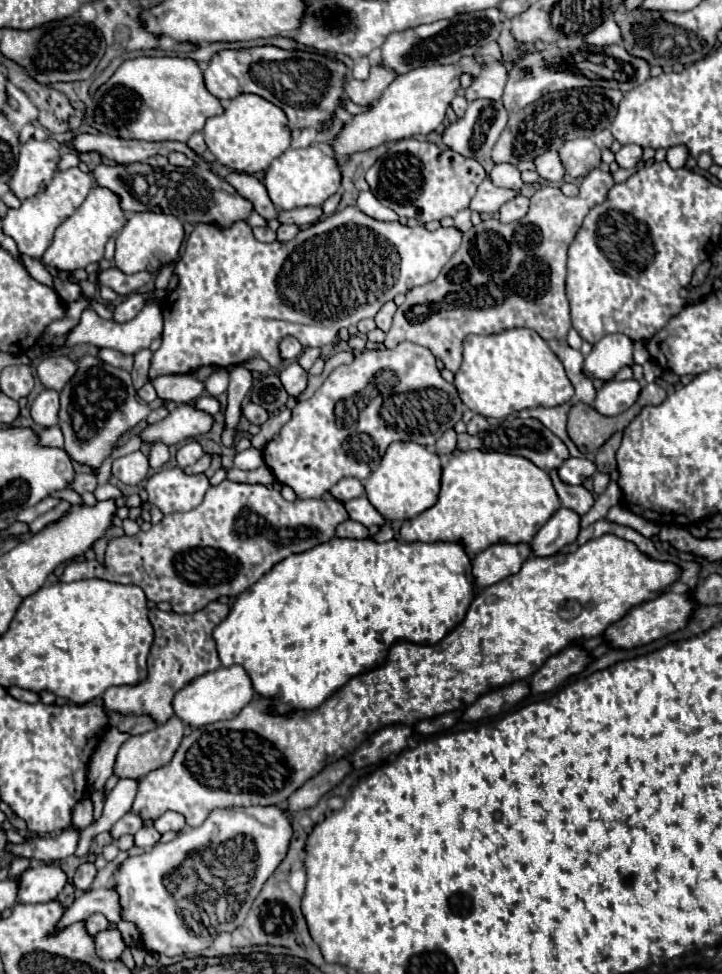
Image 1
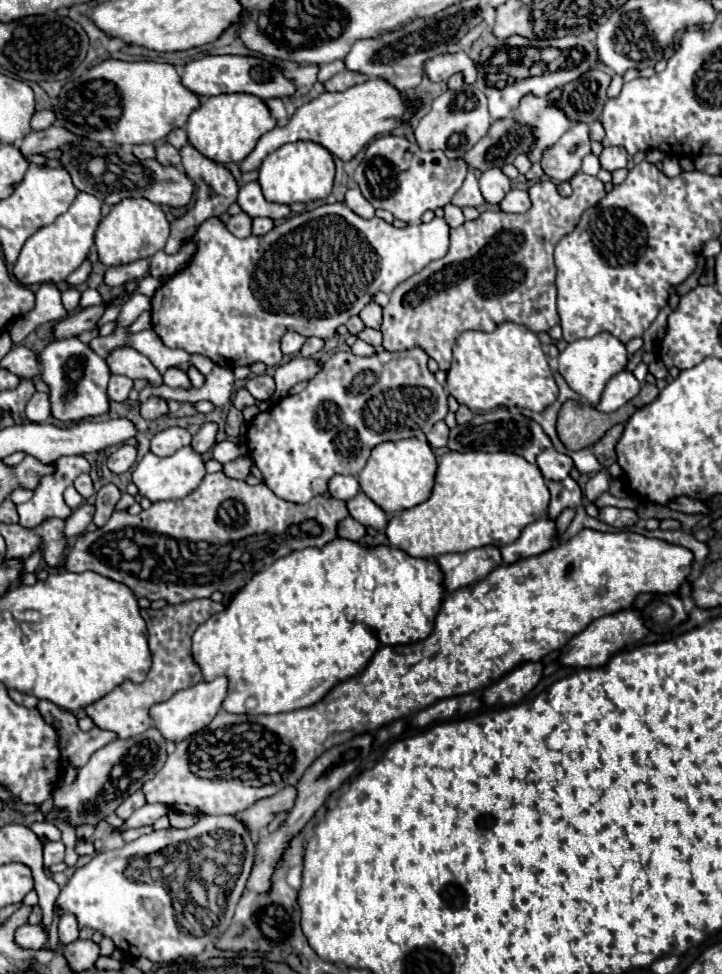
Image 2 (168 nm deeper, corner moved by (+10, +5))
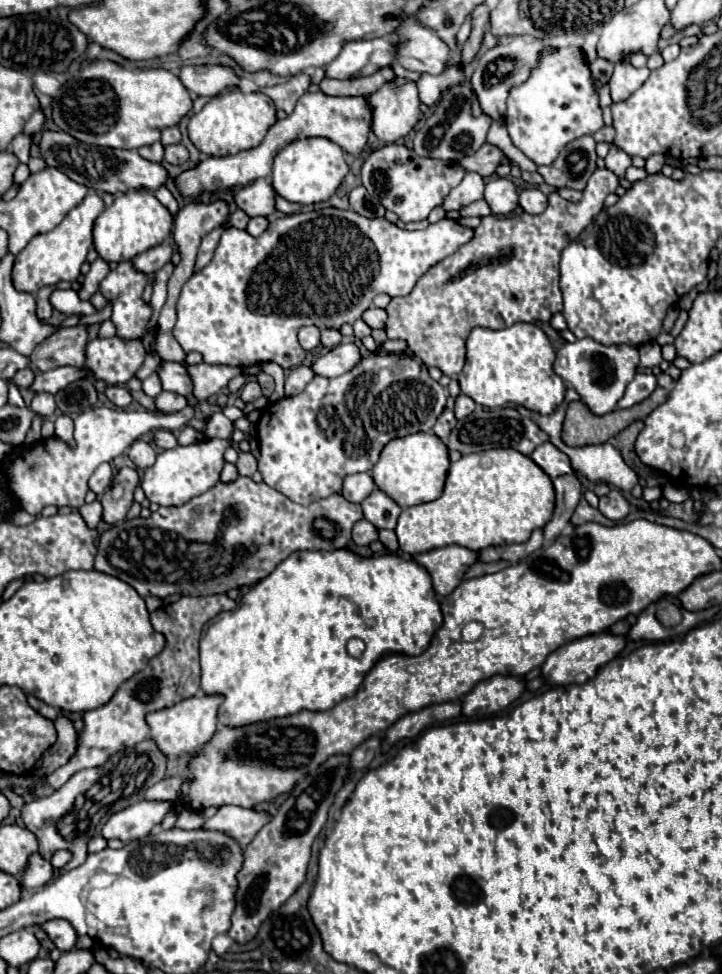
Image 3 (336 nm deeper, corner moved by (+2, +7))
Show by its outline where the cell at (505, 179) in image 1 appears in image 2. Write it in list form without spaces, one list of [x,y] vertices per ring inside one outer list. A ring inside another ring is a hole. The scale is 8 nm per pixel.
[[[492,168],[488,172],[482,172],[480,176],[480,192],[488,204],[500,204],[502,198],[510,190],[510,180],[504,176],[500,168]]]

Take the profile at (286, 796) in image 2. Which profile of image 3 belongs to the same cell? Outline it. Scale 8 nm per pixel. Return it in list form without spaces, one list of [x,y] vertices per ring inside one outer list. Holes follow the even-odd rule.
[[[220,806],[218,812],[204,822],[204,828],[222,830],[228,836],[236,838],[242,846],[248,846],[248,842],[252,842],[252,838],[256,836],[256,830],[260,830],[260,826],[266,826],[270,820],[272,814],[264,810],[242,806]]]

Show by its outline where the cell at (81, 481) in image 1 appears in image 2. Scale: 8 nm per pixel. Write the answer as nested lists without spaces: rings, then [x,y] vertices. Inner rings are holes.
[[[80,474],[76,480],[74,480],[74,488],[82,494],[82,498],[90,498],[94,494],[94,488],[92,488],[92,478],[88,474]]]

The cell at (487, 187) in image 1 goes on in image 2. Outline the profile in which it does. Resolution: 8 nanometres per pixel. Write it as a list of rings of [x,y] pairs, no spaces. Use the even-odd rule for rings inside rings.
[[[470,170],[466,174],[466,180],[464,184],[460,186],[460,190],[452,196],[450,204],[458,206],[458,208],[464,208],[464,206],[474,206],[474,208],[482,208],[486,202],[480,194],[480,188],[478,188],[478,178],[474,176],[474,172]]]

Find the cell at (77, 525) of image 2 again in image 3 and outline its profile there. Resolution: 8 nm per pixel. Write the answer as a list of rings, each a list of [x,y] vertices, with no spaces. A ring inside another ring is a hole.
[[[98,500],[92,502],[92,504],[84,504],[82,508],[78,508],[78,512],[80,512],[80,516],[84,518],[84,522],[90,530],[94,530],[98,526],[98,522],[102,520],[102,506],[100,506]]]

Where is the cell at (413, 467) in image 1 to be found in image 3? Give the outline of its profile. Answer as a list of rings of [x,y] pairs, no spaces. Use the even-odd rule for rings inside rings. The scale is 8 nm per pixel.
[[[416,432],[404,438],[394,438],[380,452],[380,460],[372,468],[374,484],[384,490],[400,508],[432,502],[442,494],[444,480],[448,474],[448,448],[440,438],[426,432]]]

